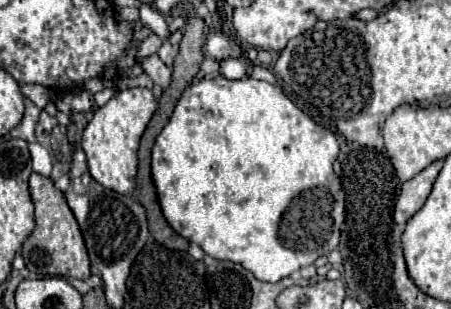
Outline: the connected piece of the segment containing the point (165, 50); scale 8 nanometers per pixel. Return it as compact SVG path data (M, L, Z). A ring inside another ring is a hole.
M163 41L163 45L159 47L157 55L165 61L167 67L171 67L171 65L173 65L173 59L175 59L175 49L173 49L173 45L171 45L169 41Z

